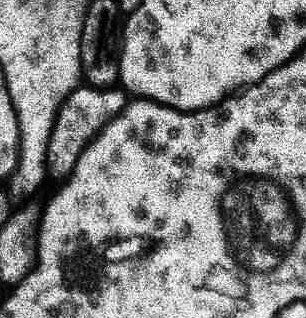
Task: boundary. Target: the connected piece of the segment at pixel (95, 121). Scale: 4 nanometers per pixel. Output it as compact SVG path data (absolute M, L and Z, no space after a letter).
M78 86L63 101L55 118L53 132L47 149L48 175L58 180L66 179L76 166L81 152L100 130L124 109L127 103L126 93L119 88Z

